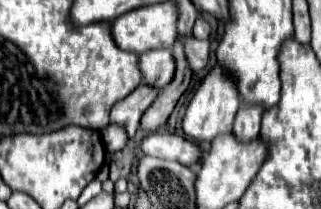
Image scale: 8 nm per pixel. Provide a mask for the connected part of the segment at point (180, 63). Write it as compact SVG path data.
M176 40L176 44L172 46L172 52L174 52L174 58L176 58L176 74L174 74L174 80L168 86L164 86L164 90L154 100L154 104L144 112L140 128L146 134L156 132L158 128L162 128L166 124L166 120L172 114L178 98L186 92L186 88L192 80L192 68L188 66L188 60L186 60L186 54L184 54L184 42Z

